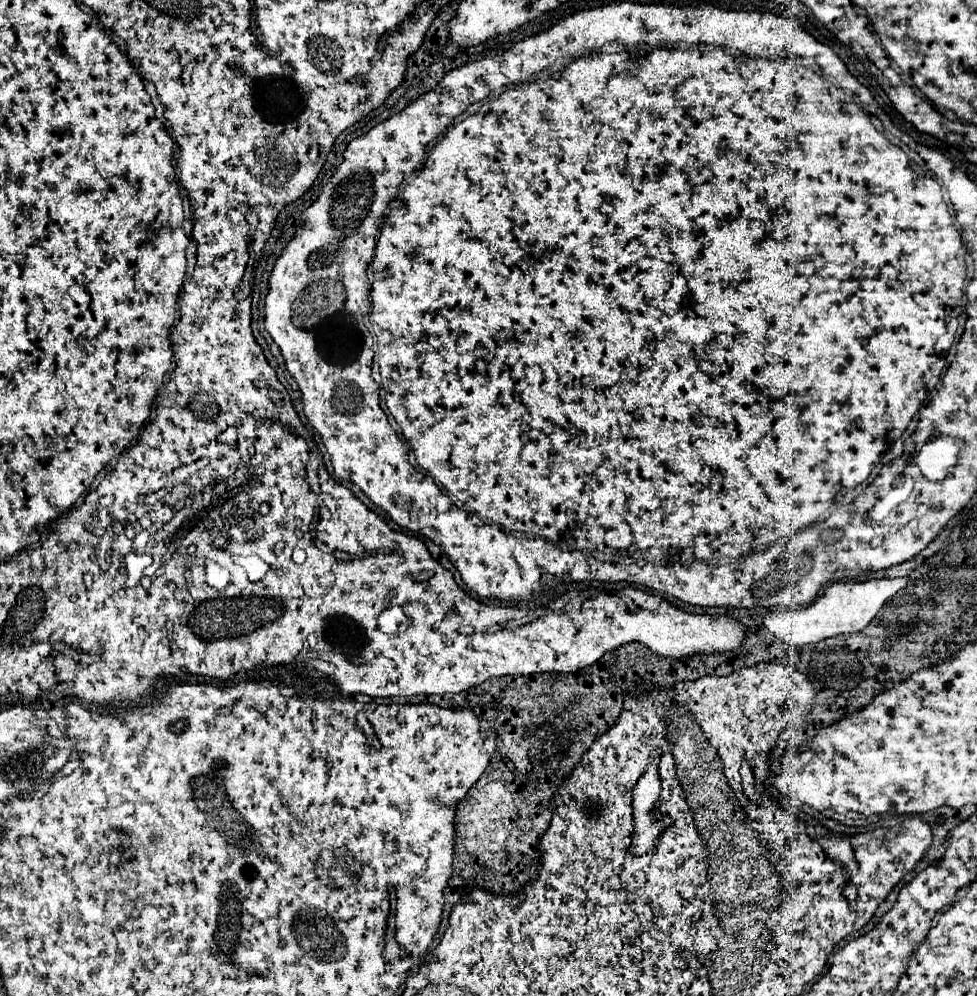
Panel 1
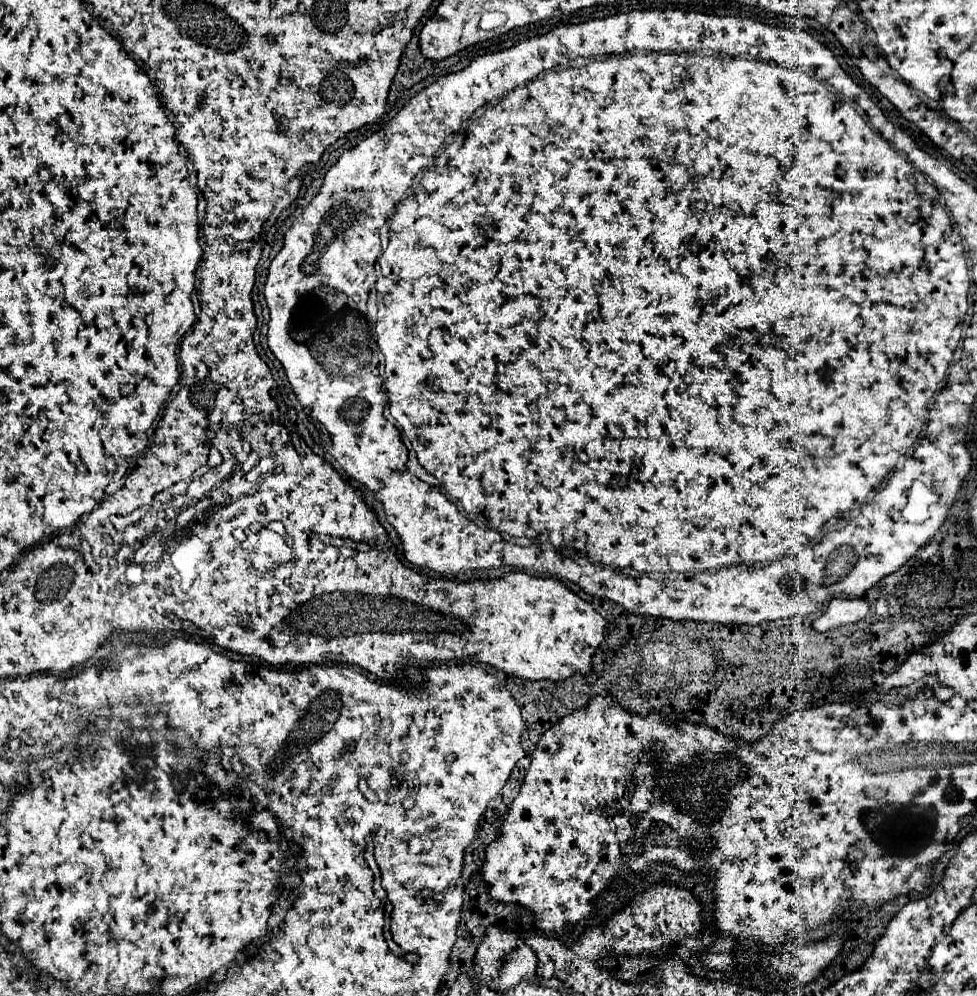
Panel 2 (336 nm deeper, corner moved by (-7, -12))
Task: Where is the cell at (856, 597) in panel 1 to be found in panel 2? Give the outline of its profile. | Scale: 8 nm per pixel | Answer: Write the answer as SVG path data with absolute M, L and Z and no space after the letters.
M854 597L854 599L832 599L828 609L812 621L812 629L814 631L830 631L842 625L850 625L850 623L858 623L860 619L864 619L864 615L868 613L868 601L862 597Z

